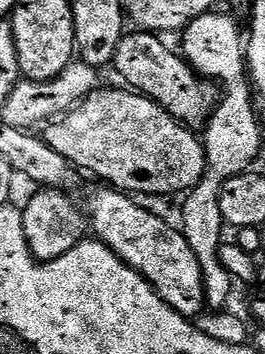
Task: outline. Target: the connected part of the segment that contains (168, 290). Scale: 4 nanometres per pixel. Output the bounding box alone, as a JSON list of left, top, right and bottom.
[88,186,207,318]

